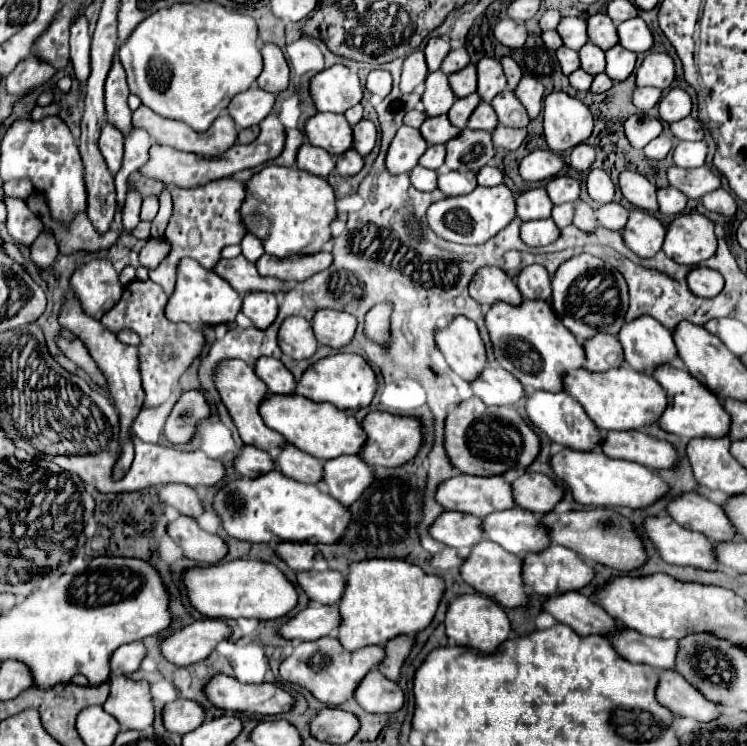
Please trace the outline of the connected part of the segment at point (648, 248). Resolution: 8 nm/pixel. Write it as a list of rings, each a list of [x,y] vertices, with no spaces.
[[[630,211],[630,219],[622,231],[624,241],[638,257],[654,257],[664,243],[666,227],[650,213]]]

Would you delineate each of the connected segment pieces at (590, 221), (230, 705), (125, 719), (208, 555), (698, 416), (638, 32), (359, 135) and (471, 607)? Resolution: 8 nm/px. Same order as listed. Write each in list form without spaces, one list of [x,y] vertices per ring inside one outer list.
[[[578,203],[576,207],[576,215],[574,215],[574,225],[586,233],[592,233],[598,227],[596,221],[596,213],[588,203]]]
[[[216,675],[206,685],[206,695],[220,709],[236,713],[248,711],[256,715],[278,715],[288,711],[296,703],[290,693],[274,683],[244,685],[226,675]]]
[[[114,675],[110,679],[110,695],[104,703],[104,711],[114,715],[122,729],[148,729],[154,725],[154,705],[150,695],[150,683],[134,681],[126,675]]]
[[[178,517],[168,525],[168,535],[182,547],[184,557],[198,563],[214,565],[228,553],[226,541],[218,535],[206,533],[194,517]]]
[[[662,365],[654,369],[656,381],[662,385],[662,389],[668,395],[668,407],[660,419],[660,427],[668,433],[694,439],[694,437],[726,437],[730,433],[730,415],[726,415],[726,409],[718,401],[718,397],[708,391],[698,379],[694,379],[686,369],[678,369],[672,365]]]
[[[640,17],[620,23],[618,35],[620,35],[620,45],[634,53],[646,53],[654,45],[654,37],[652,37],[648,25]]]
[[[362,119],[362,123],[354,125],[354,149],[366,157],[374,145],[376,145],[376,139],[378,139],[378,129],[372,121],[366,121]]]
[[[478,593],[456,597],[448,607],[444,625],[446,625],[446,635],[450,637],[450,641],[462,647],[472,647],[482,653],[496,651],[510,637],[510,631],[512,631],[504,609],[496,601]]]

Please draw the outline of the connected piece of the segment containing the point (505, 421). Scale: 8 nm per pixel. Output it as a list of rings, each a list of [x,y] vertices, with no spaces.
[[[472,397],[458,405],[446,419],[446,451],[450,455],[450,461],[458,473],[466,475],[502,475],[510,469],[526,469],[534,463],[534,459],[540,453],[540,437],[534,433],[530,421],[514,407],[488,407],[482,403],[482,399]]]

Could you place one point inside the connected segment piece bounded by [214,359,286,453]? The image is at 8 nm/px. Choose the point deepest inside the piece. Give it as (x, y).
(242, 391)

